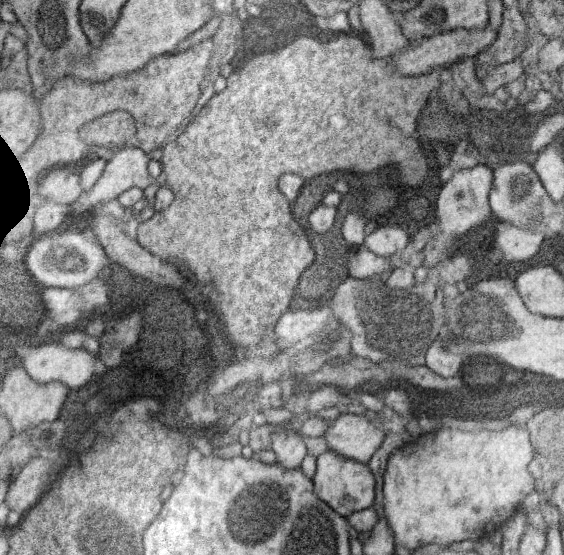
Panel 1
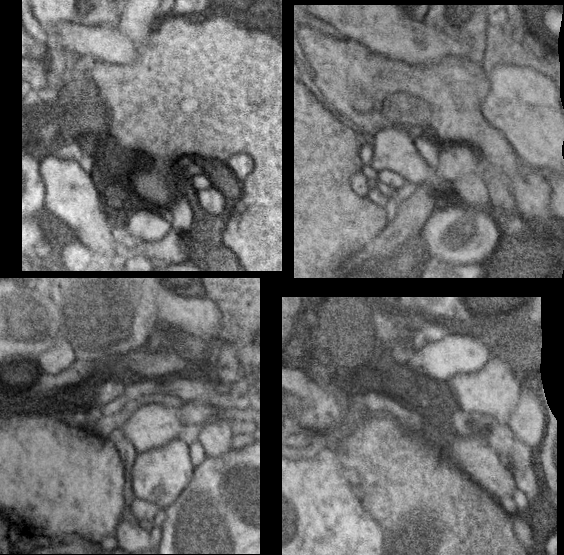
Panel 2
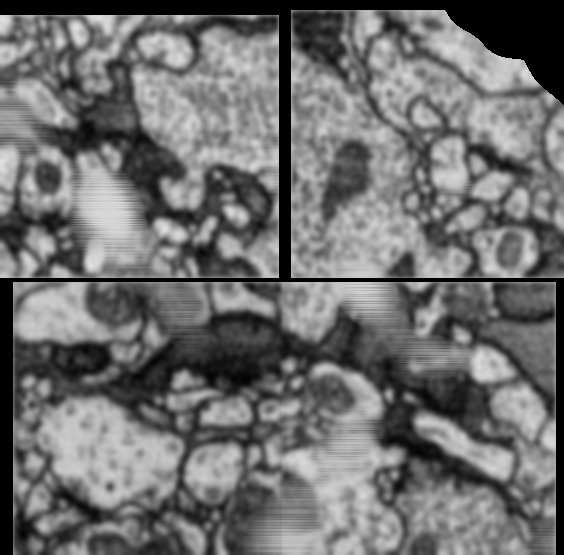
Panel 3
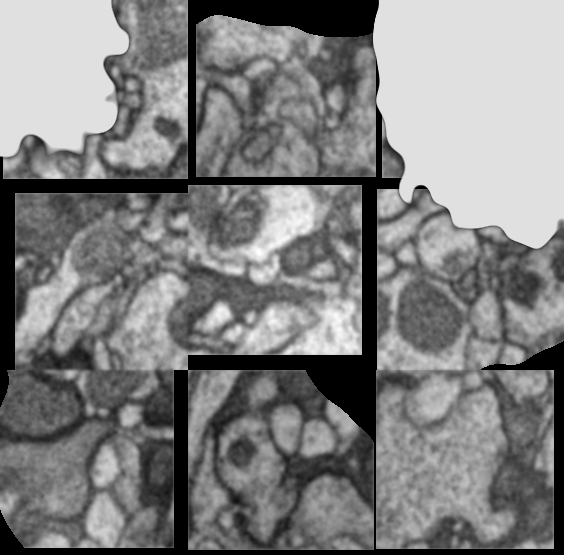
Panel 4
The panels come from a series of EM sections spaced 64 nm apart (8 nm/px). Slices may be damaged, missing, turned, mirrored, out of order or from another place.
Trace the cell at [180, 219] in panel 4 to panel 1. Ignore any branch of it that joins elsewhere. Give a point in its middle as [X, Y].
[315, 428]

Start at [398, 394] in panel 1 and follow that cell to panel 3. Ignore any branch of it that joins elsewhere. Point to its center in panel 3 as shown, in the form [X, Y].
[187, 378]

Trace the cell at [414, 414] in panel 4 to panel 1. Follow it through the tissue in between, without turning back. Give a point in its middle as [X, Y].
[445, 50]

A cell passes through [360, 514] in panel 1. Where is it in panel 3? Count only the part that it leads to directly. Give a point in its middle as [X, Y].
[187, 504]

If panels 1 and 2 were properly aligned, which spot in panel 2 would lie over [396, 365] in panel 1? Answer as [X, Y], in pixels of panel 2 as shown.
[103, 358]

